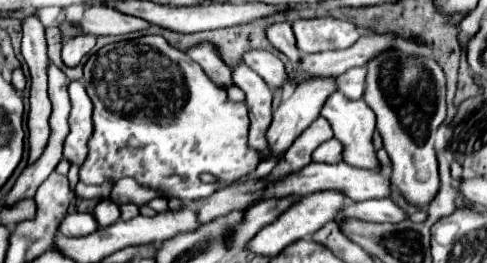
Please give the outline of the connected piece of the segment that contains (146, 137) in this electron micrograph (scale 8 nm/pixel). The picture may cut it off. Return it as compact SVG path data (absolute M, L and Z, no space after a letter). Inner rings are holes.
M144 35L104 45L88 57L82 79L94 103L94 133L88 141L88 157L80 165L80 181L86 185L102 185L104 181L116 183L122 177L132 177L144 187L182 201L194 201L210 197L216 189L252 173L260 161L258 153L248 147L250 119L246 105L230 103L226 91L214 85L196 61L166 43L160 35ZM202 173L216 175L218 183L200 183Z

